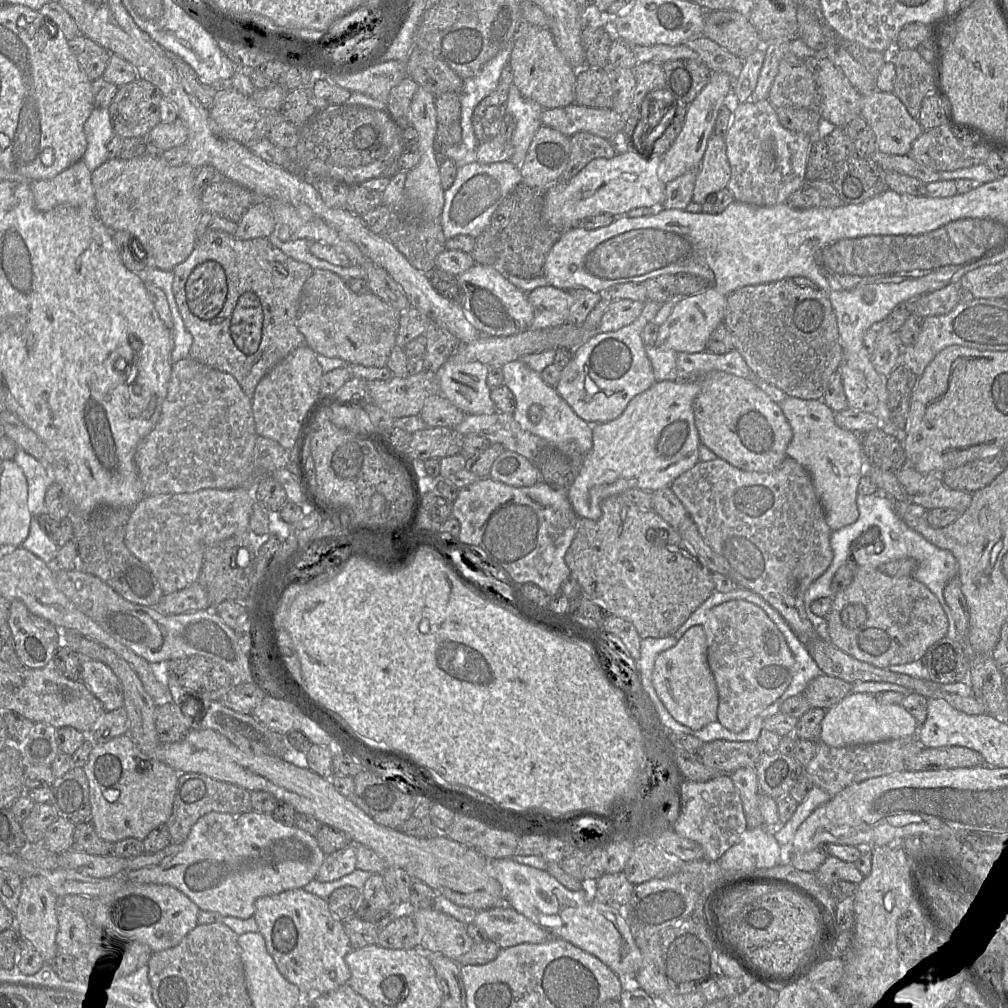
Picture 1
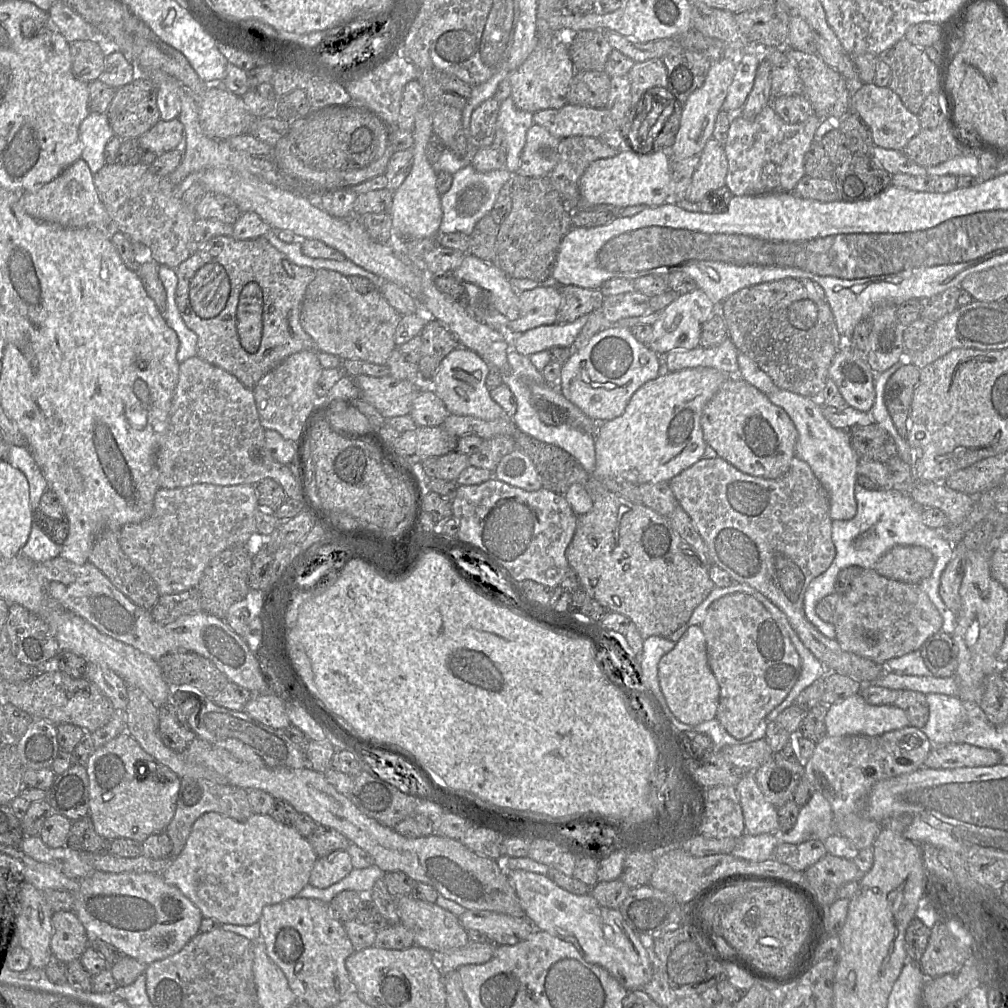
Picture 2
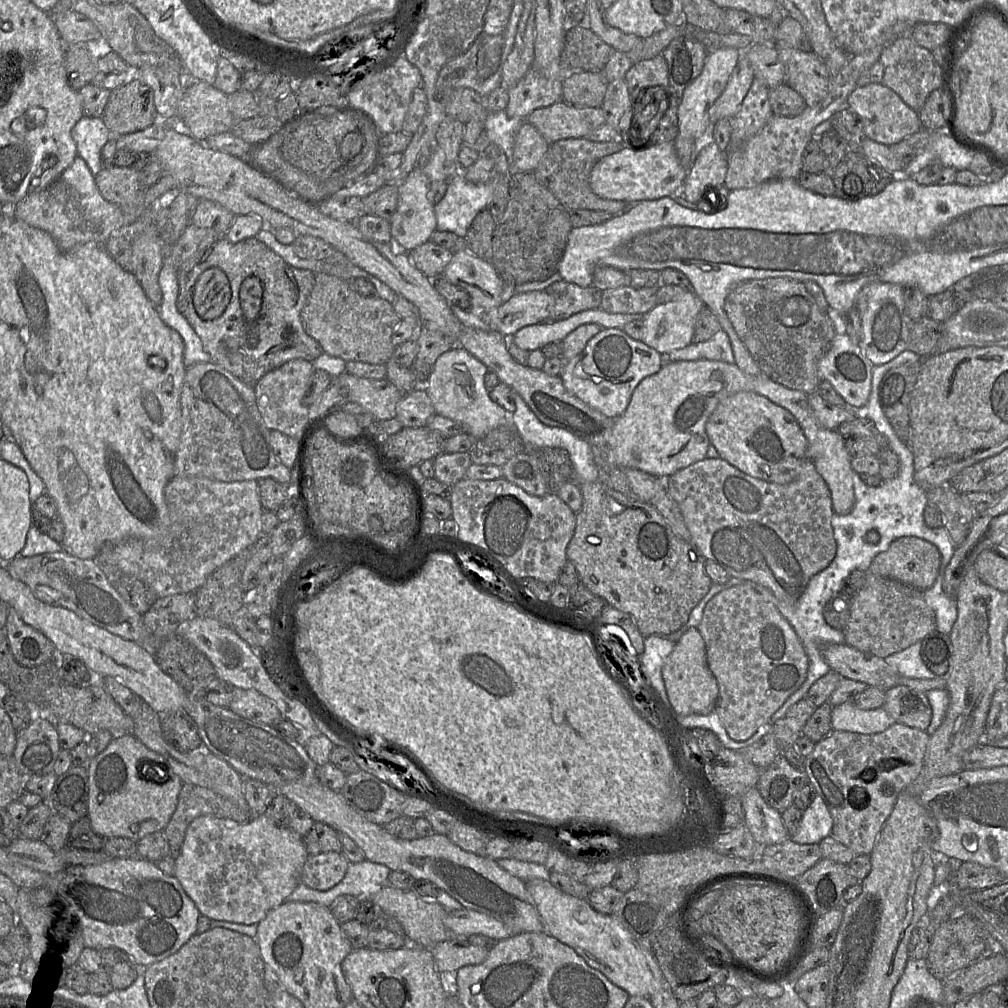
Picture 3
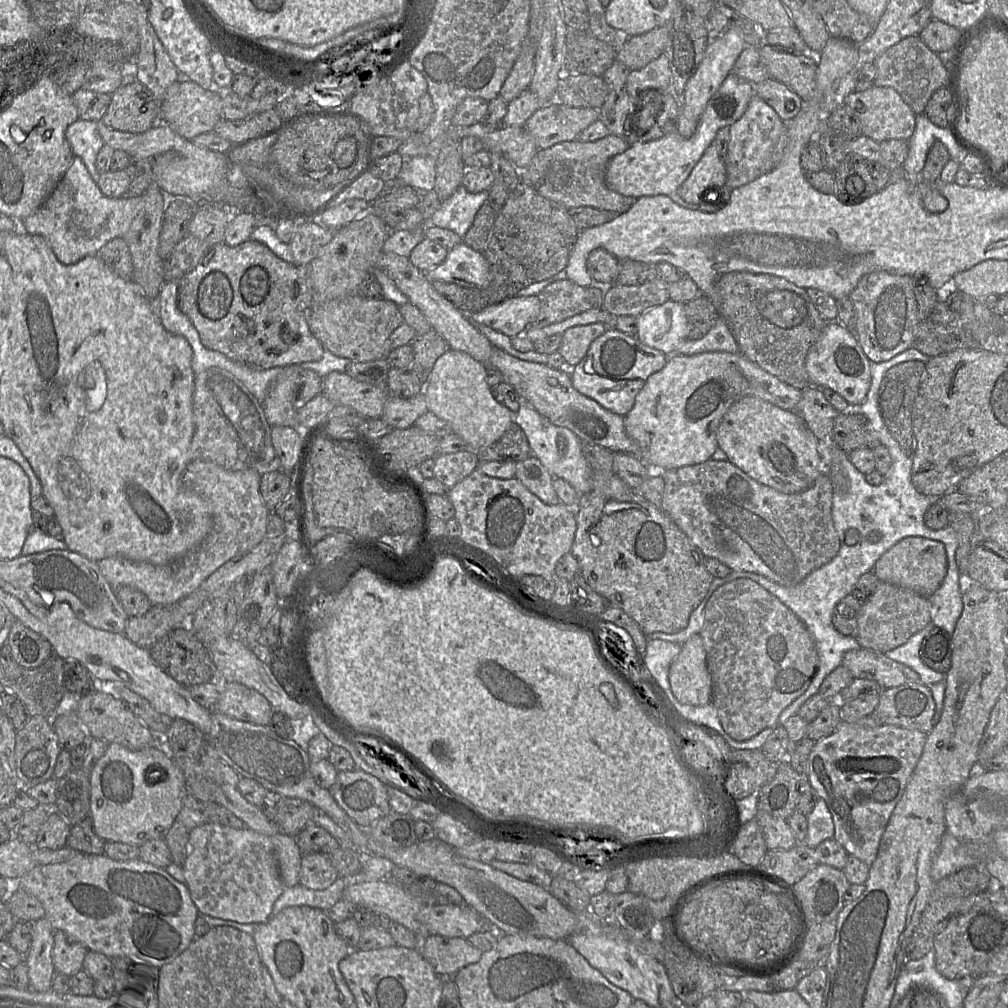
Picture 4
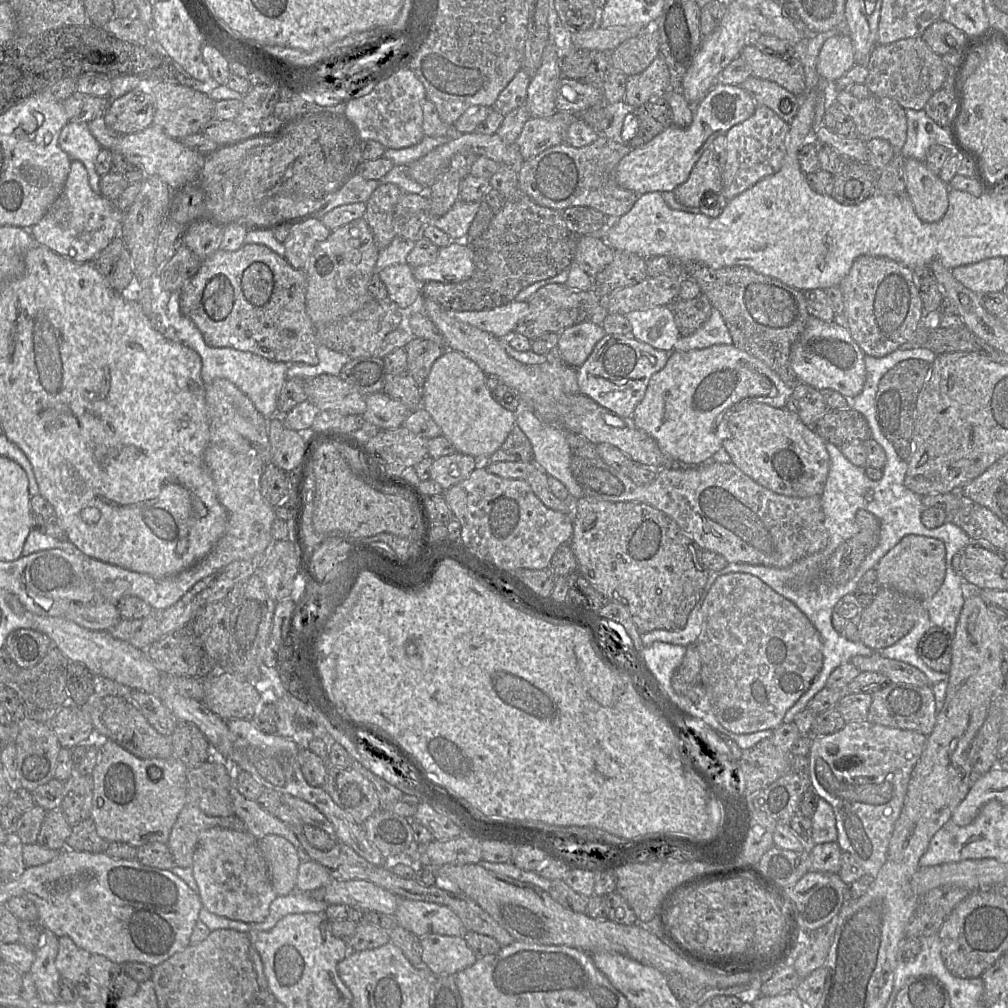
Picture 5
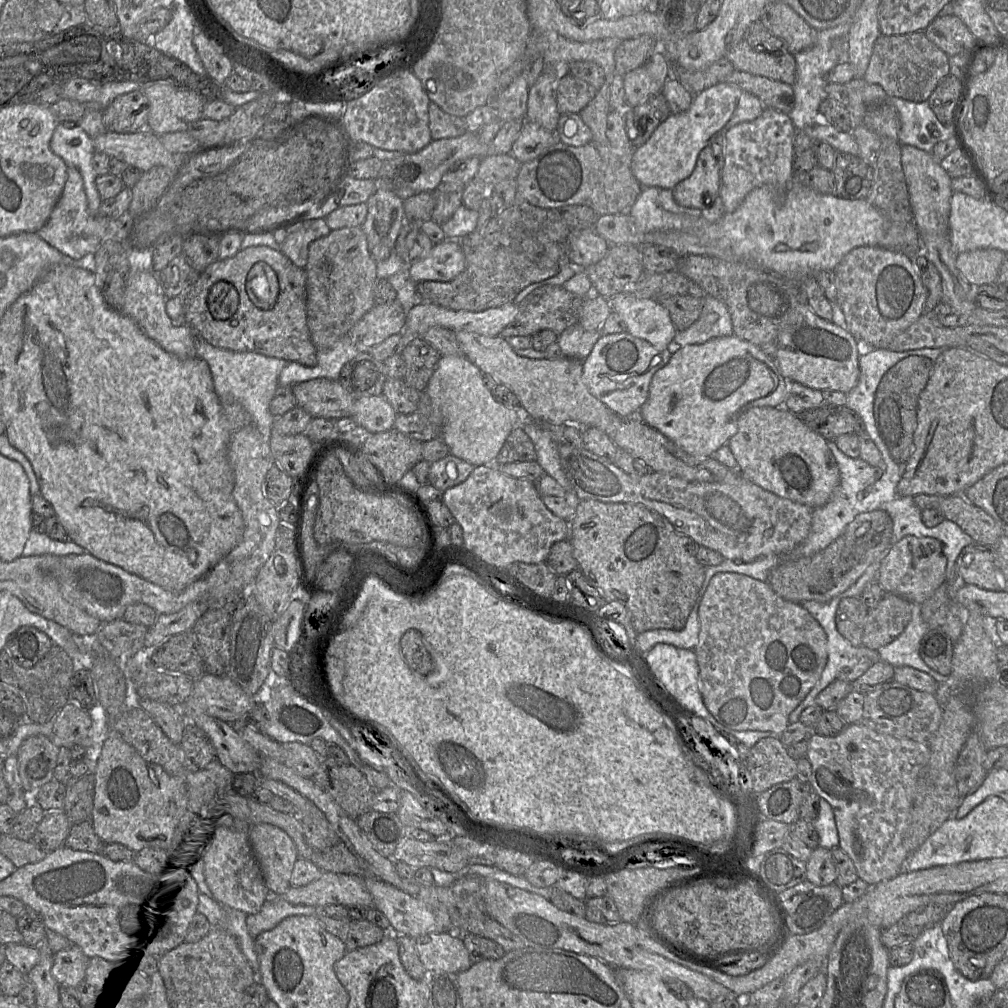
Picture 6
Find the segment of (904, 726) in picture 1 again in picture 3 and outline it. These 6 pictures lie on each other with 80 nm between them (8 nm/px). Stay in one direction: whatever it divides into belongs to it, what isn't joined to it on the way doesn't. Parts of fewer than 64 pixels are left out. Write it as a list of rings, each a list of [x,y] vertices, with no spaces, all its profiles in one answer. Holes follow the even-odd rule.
[[[854,701],[836,705],[831,712],[833,730],[876,734],[885,731],[896,723],[882,708],[862,710],[855,706]]]

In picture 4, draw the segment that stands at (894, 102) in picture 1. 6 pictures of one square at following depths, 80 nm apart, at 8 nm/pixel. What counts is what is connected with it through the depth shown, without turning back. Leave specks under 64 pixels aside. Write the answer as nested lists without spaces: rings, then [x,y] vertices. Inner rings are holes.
[[[873,85],[862,92],[854,91],[846,96],[844,105],[859,118],[862,135],[878,143],[886,140],[909,141],[915,131],[917,115],[891,87]]]

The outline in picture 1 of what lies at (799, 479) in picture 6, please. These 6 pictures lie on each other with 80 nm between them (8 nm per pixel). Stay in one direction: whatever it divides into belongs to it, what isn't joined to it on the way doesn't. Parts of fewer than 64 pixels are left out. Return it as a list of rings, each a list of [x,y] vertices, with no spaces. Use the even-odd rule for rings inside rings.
[[[713,371],[695,381],[699,392],[693,400],[692,409],[700,444],[714,452],[717,458],[744,471],[769,472],[777,468],[786,458],[786,448],[792,439],[792,429],[778,403],[771,400],[750,378]]]

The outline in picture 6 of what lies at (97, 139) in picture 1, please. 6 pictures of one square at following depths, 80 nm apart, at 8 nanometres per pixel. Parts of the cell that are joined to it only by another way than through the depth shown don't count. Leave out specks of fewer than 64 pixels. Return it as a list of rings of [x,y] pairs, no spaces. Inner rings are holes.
[[[64,122],[55,128],[50,147],[63,159],[67,167],[79,170],[83,178],[89,212],[97,215],[101,198],[96,188],[97,175],[92,167],[92,158],[96,153],[93,139],[77,123]]]

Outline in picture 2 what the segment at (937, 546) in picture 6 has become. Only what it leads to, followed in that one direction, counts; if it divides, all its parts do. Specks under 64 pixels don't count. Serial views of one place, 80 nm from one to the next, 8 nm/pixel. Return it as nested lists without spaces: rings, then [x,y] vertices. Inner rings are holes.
[[[897,545],[886,552],[874,565],[880,575],[911,584],[928,578],[935,566],[935,557],[921,546]]]

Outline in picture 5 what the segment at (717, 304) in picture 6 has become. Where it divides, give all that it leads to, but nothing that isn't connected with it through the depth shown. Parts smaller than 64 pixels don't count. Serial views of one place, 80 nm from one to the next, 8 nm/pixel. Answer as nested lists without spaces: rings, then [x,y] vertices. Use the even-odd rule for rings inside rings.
[[[712,307],[710,317],[692,334],[680,336],[674,349],[688,351],[718,344],[732,345],[733,340],[721,313]]]

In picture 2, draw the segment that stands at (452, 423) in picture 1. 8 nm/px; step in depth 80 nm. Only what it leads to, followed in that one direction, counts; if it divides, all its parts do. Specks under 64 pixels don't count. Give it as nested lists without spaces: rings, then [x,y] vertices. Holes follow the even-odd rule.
[[[422,386],[415,398],[410,411],[410,417],[416,426],[441,426],[450,415],[442,400],[429,386]]]

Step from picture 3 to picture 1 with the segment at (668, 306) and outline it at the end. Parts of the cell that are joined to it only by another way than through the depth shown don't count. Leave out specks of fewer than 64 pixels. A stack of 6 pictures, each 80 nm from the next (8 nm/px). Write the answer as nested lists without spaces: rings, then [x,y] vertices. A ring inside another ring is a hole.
[[[715,289],[681,297],[669,317],[661,325],[656,346],[675,352],[697,353],[706,350],[706,343],[714,329],[723,322],[726,296]]]

